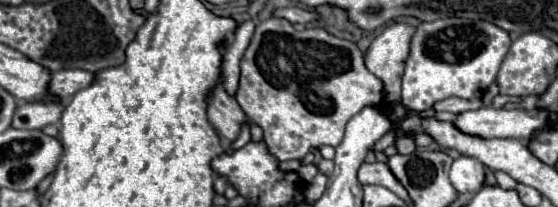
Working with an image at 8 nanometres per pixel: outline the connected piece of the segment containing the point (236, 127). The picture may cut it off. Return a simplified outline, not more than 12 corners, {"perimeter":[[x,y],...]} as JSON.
{"perimeter":[[222,85],[208,95],[208,121],[232,143],[248,119]]}

